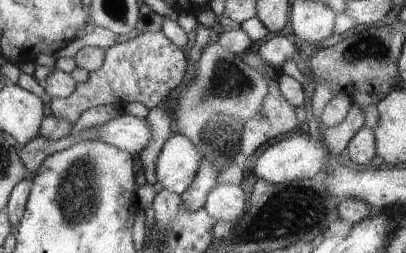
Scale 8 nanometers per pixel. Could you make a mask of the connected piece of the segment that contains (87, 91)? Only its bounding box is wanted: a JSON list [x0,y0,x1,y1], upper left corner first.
[50,32,184,124]

